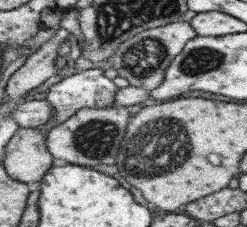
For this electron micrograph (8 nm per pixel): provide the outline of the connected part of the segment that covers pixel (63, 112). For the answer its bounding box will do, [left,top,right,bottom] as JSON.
[34,68,117,132]

